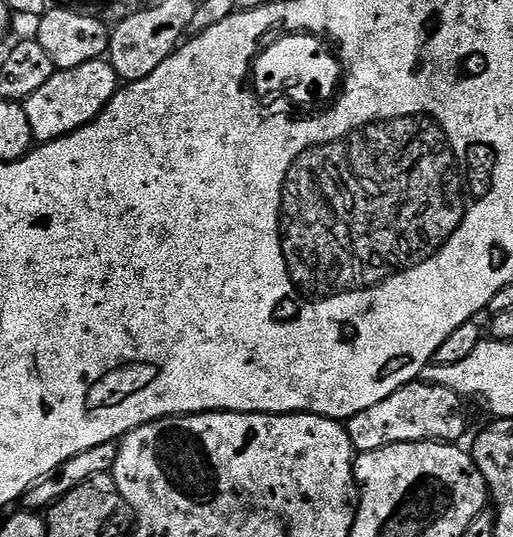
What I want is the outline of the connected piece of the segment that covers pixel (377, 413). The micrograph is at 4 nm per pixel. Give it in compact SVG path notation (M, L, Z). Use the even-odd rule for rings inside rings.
M417 381L399 387L386 401L362 409L347 420L348 436L357 452L377 451L395 443L455 443L461 442L468 419L464 416L465 400L450 389L433 383Z

